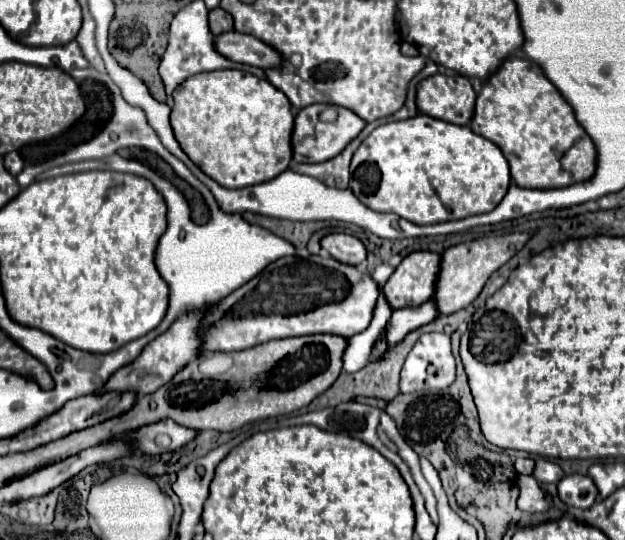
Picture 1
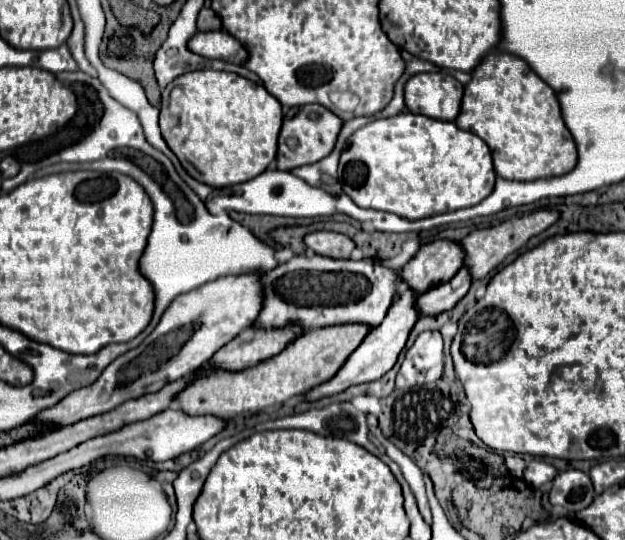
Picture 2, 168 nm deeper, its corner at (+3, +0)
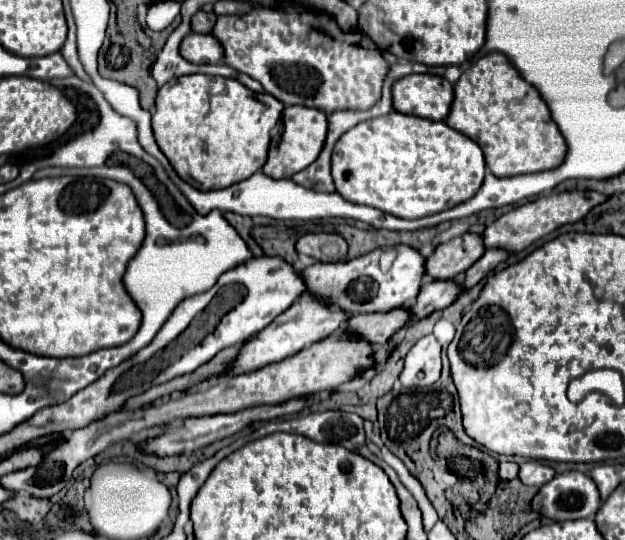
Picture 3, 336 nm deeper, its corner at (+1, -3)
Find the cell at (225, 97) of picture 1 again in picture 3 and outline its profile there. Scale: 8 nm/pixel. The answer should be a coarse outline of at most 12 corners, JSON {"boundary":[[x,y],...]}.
{"boundary":[[187,75],[151,127],[185,183],[223,189],[263,167],[275,97]]}

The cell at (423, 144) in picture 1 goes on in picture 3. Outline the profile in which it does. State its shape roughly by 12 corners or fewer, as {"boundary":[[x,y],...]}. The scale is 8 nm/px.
{"boundary":[[391,111],[339,137],[343,199],[417,219],[473,197],[475,141]]}

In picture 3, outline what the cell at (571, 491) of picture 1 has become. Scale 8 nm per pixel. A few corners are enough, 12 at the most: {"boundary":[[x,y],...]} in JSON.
{"boundary":[[579,471],[555,475],[531,499],[553,521],[593,517],[597,485]]}

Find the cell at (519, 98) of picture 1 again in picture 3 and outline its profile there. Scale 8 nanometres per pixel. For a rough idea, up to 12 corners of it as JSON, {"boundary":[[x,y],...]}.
{"boundary":[[503,53],[463,71],[445,123],[493,175],[561,165],[565,139]]}

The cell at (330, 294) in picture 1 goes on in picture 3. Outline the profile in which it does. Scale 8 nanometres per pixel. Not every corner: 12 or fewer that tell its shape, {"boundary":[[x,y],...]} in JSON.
{"boundary":[[397,245],[303,271],[307,291],[351,315],[415,303],[425,257]]}

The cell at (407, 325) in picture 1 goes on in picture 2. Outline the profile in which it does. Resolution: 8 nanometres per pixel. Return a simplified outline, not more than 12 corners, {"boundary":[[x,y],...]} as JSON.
{"boundary":[[461,268],[449,282],[417,296],[417,314],[451,310],[469,290]]}

